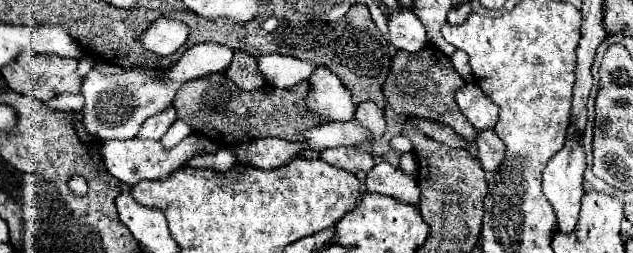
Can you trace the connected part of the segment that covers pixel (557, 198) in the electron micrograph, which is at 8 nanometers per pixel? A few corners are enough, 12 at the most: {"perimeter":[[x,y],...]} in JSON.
{"perimeter":[[574,134],[542,172],[558,230],[576,228],[586,156]]}

